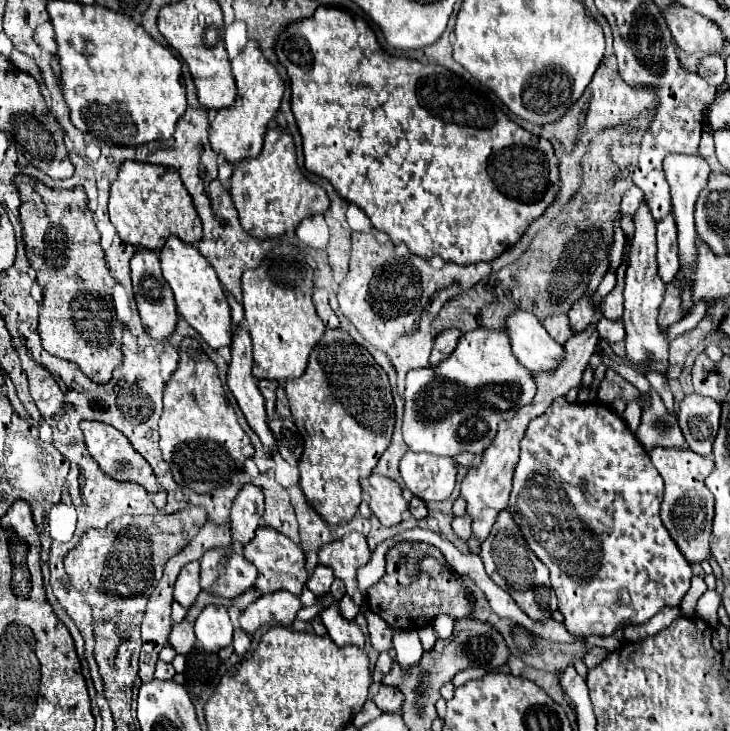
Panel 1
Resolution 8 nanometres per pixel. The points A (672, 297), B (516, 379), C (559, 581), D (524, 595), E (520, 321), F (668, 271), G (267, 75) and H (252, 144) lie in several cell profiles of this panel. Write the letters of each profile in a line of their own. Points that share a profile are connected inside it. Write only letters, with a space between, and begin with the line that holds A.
A
B
C
D
E
F
G H

